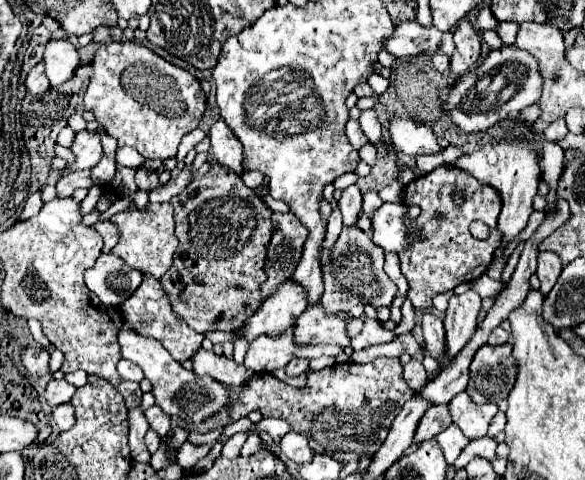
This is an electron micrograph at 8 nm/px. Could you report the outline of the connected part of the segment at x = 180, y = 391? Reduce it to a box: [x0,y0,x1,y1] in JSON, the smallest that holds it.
[117,325,229,423]

